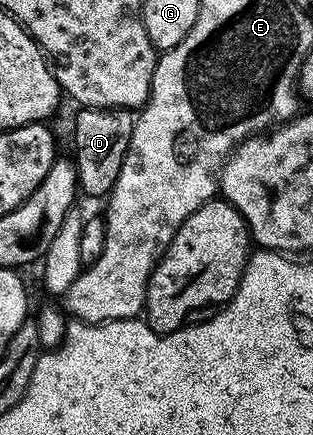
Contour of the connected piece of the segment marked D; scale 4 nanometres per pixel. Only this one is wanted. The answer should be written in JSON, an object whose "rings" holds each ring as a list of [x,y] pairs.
{"rings":[[[89,107],[78,113],[80,115],[75,119],[75,155],[73,154],[75,172],[79,177],[78,190],[82,194],[84,191],[91,199],[102,200],[110,196],[117,181],[117,173],[121,173],[121,165],[125,161],[133,133],[135,115],[127,109],[105,107]]]}

